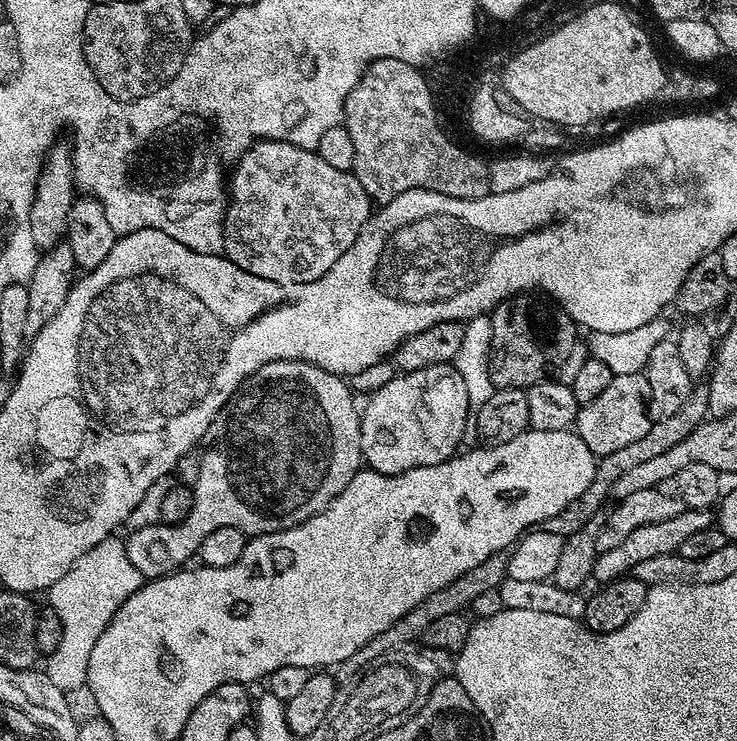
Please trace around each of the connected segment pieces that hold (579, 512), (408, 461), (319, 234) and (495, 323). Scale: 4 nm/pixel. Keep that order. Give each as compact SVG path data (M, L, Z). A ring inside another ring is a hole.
M697 383L686 398L684 405L676 413L670 414L670 418L662 418L653 422L646 438L638 438L638 442L630 442L630 446L622 446L622 450L614 450L614 454L599 457L594 470L594 478L590 478L590 486L586 486L586 490L582 490L582 494L578 494L578 498L574 498L574 502L562 506L562 510L558 510L558 514L550 514L550 518L542 518L542 522L538 526L539 531L563 537L578 534L578 530L582 530L582 526L586 526L586 522L597 519L596 511L604 503L609 503L614 482L618 482L618 478L623 472L639 466L640 463L646 462L650 458L658 458L658 454L672 449L673 446L678 446L678 442L682 442L682 438L690 438L690 434L694 434L694 430L698 430L698 426L709 419L709 402L710 390L707 383Z
M452 364L426 366L422 370L398 374L386 382L386 386L371 393L367 400L368 405L362 408L360 418L360 455L371 471L387 476L397 476L418 466L434 466L446 462L451 456L457 455L464 427L470 424L466 382L462 382L462 374L458 374Z
M257 140L240 155L240 159L235 161L233 168L236 169L232 172L232 180L230 176L226 184L227 208L224 212L222 252L227 260L234 262L234 266L238 266L258 278L266 278L270 282L305 284L322 278L322 274L326 274L330 270L330 266L334 266L334 262L338 262L338 258L342 258L342 254L346 254L346 250L350 250L350 246L356 241L358 234L364 229L364 225L368 223L368 217L374 212L373 201L369 200L366 190L362 190L356 175L352 172L334 170L334 166L322 162L322 158L317 156L315 151L307 148L299 148L281 140Z
M521 294L503 300L501 304L492 309L492 353L488 359L486 376L492 379L492 388L522 388L527 389L531 384L540 380L549 379L553 374L559 373L562 362L570 355L570 350L578 343L578 325L572 315L557 306L551 299L540 294Z

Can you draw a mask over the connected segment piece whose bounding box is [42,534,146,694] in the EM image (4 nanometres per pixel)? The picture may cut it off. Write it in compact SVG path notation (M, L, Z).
M119 535L107 536L94 550L86 550L58 582L54 582L51 588L47 589L47 603L58 614L62 626L62 638L58 646L47 653L48 665L43 665L44 671L58 686L69 694L75 693L75 688L83 689L88 683L88 667L90 666L90 654L94 654L94 642L102 638L108 623L114 618L114 614L139 590L146 578L130 562L130 554L126 554L124 540Z

